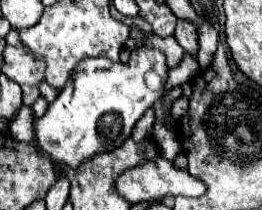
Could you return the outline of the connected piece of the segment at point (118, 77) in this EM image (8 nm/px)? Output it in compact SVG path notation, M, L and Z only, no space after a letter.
M137 47L131 51L129 63L113 63L109 59L97 57L97 59L85 59L79 63L79 67L71 73L71 79L61 89L59 97L49 105L47 113L35 121L35 135L39 147L61 167L77 167L83 159L89 159L95 153L101 151L113 151L119 147L125 139L131 137L131 131L135 123L143 117L147 109L155 105L163 97L163 85L167 85L167 59L163 51L149 49L149 47Z

